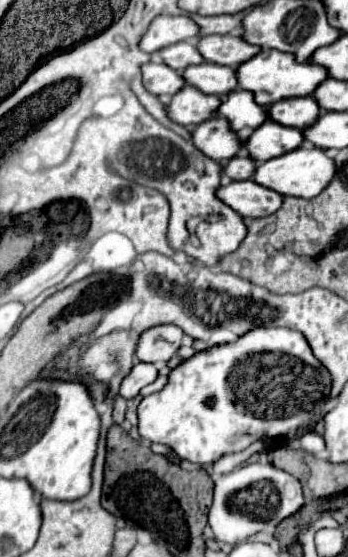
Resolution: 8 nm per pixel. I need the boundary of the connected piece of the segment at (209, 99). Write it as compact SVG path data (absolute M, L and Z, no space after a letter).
M183 85L179 93L171 97L171 103L165 107L167 117L179 125L199 125L217 111L221 99L215 95L205 95L193 85Z

